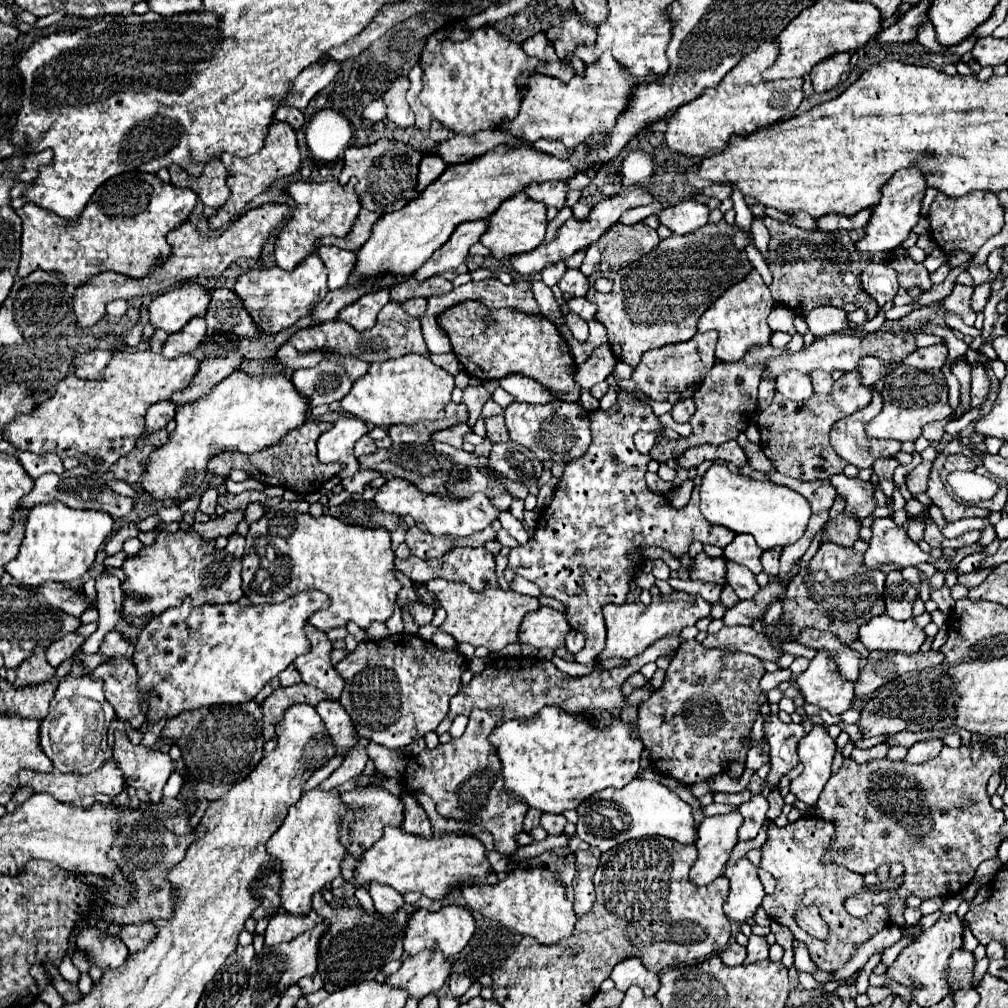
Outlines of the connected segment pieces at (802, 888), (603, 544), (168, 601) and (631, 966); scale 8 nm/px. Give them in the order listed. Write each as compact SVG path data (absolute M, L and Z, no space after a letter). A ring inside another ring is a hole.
M817 817L799 818L795 822L789 822L783 828L777 828L775 824L769 826L769 838L763 844L763 854L761 854L761 868L771 872L771 876L777 882L777 888L771 896L763 898L763 908L765 912L779 924L787 926L795 940L805 942L811 960L825 972L833 972L835 968L843 966L857 944L867 942L871 936L881 932L885 926L889 926L889 908L879 904L869 916L865 918L853 918L847 914L843 900L847 896L859 894L869 890L869 886L863 882L863 876L849 872L841 866L821 866L821 856L825 848L831 844L831 838L835 834L833 824L821 820ZM815 904L819 908L821 918L829 926L829 936L827 940L817 940L811 938L805 930L801 930L793 918L793 912L801 906L811 906Z
M625 390L617 394L615 406L609 410L593 410L591 446L585 456L565 466L555 496L543 510L543 520L539 520L531 542L513 548L509 554L505 578L511 582L513 576L523 576L535 582L541 594L561 600L567 606L571 628L587 636L585 648L575 654L579 664L591 664L597 660L601 648L605 648L605 620L601 608L627 600L633 568L639 566L639 558L627 560L627 552L647 544L661 546L681 556L689 550L693 540L725 548L735 538L735 532L707 524L701 516L699 486L693 488L689 504L679 510L673 508L665 496L647 488L645 472L651 458L635 450L633 436L639 430L659 434L665 428L651 406L641 404Z
M179 530L175 534L159 532L155 544L141 548L135 558L127 558L127 562L123 564L123 570L127 574L127 580L123 582L123 590L127 594L135 592L137 596L147 596L147 600L143 600L143 602L133 600L133 598L125 598L123 614L125 614L127 622L131 622L133 616L143 616L143 614L159 616L167 608L181 606L187 596L197 604L227 604L227 602L237 602L243 598L241 558L233 558L227 550L217 550L213 540L205 540L203 536L199 536L195 532L187 532L187 530Z
M627 958L619 962L611 972L611 980L621 992L625 992L629 986L639 986L643 988L645 996L655 996L655 992L659 990L659 974L649 972L637 958Z

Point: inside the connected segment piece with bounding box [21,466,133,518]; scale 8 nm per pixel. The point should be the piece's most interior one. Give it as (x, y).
(80, 488)

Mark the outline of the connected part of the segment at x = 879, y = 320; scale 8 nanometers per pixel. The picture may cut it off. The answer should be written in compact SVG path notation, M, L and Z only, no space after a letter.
M889 301L885 304L885 306L879 307L879 310L876 316L870 320L865 322L862 325L856 325L853 323L849 323L848 328L851 330L859 330L864 332L873 332L879 330L882 324L885 322L885 315L884 313L893 307L893 301Z

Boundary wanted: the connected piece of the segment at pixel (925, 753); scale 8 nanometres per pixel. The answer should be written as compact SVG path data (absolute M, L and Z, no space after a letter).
M929 738L929 740L921 740L921 742L917 742L917 744L913 744L911 748L909 748L909 752L907 752L907 762L911 762L911 764L921 764L921 762L927 762L927 760L931 760L931 758L935 758L939 752L941 752L941 748L943 748L945 744L943 744L943 740L939 740L939 738Z

